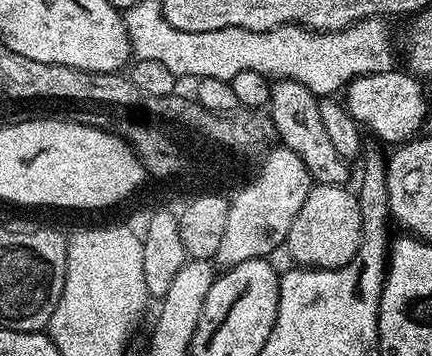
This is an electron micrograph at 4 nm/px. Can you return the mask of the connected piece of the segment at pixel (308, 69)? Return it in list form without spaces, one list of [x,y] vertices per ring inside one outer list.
[[[368,17],[357,21],[351,27],[340,29],[338,33],[317,33],[314,29],[304,29],[302,25],[284,25],[275,27],[271,31],[247,31],[239,27],[227,27],[219,31],[175,31],[171,23],[157,25],[157,21],[141,21],[133,33],[149,33],[145,41],[137,41],[134,49],[145,49],[149,59],[155,63],[163,63],[167,71],[171,71],[179,79],[193,77],[192,79],[223,79],[231,82],[239,71],[259,71],[270,79],[288,79],[295,83],[303,83],[319,99],[329,99],[336,91],[344,90],[345,86],[355,77],[382,73],[395,68],[393,61],[393,37],[389,34],[386,22],[379,17]]]

